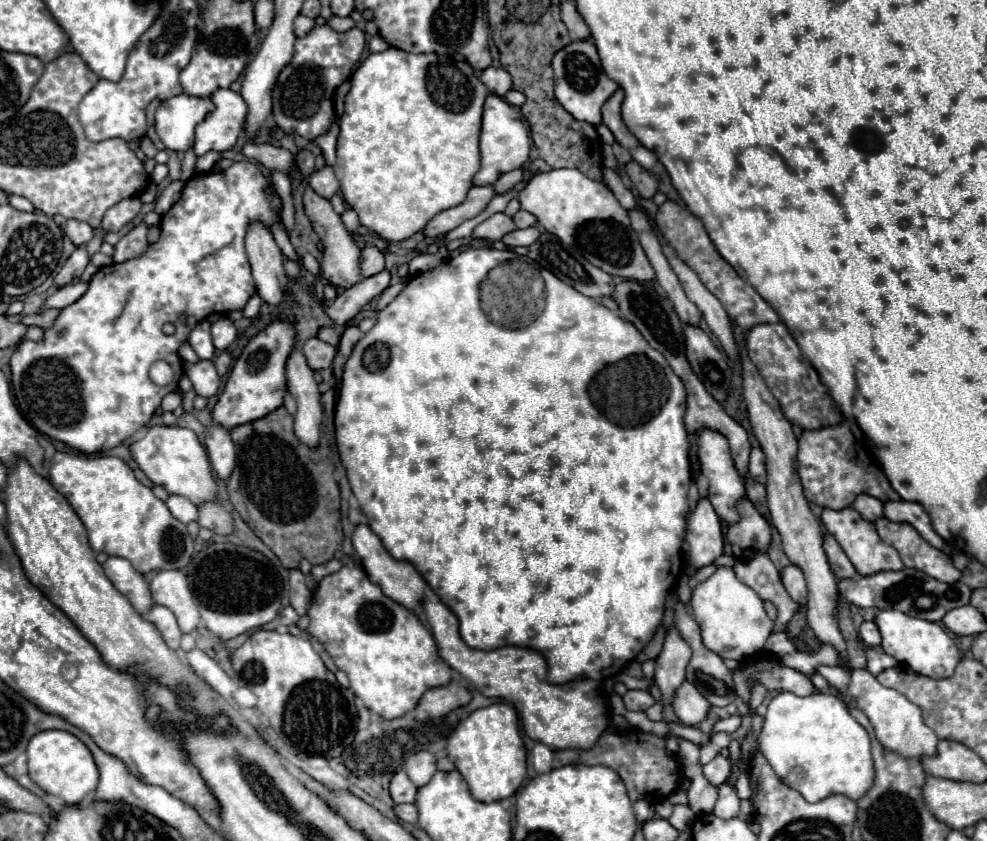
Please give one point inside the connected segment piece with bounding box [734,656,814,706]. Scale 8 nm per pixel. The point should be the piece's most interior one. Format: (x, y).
(776, 678)

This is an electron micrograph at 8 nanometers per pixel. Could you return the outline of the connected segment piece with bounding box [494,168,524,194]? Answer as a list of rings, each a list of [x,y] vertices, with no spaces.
[[[516,168],[516,170],[510,170],[506,174],[502,174],[496,182],[494,182],[494,190],[496,194],[502,194],[502,192],[508,192],[516,182],[520,182],[524,178],[524,170],[522,168]]]

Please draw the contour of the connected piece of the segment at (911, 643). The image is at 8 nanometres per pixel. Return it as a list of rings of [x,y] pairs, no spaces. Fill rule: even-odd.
[[[882,610],[876,616],[876,624],[882,634],[884,652],[894,656],[900,664],[906,664],[914,672],[930,678],[950,678],[954,674],[960,662],[960,650],[956,648],[956,642],[948,636],[948,632],[940,624],[912,618],[896,610]]]

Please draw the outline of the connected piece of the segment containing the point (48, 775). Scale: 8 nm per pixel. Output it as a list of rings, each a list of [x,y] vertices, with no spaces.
[[[44,730],[32,736],[28,744],[28,774],[44,790],[60,796],[68,804],[78,804],[98,784],[98,768],[92,752],[82,740],[64,730]]]

